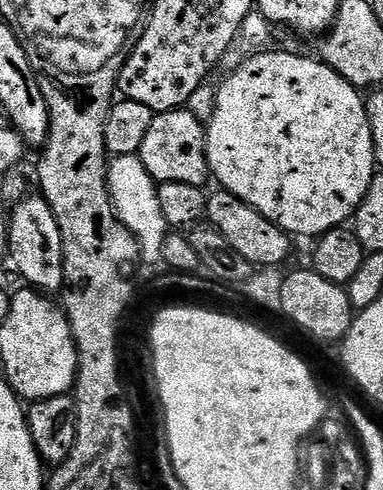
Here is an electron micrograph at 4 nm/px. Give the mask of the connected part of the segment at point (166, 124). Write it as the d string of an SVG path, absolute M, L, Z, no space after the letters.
M189 108L180 110L169 110L165 114L157 114L154 117L147 137L143 140L139 155L143 164L146 166L147 172L153 177L157 184L162 182L174 182L175 184L195 184L204 187L205 181L210 181L209 161L207 160L207 152L205 151L205 132L207 126L204 121L201 122L195 115L189 111Z

